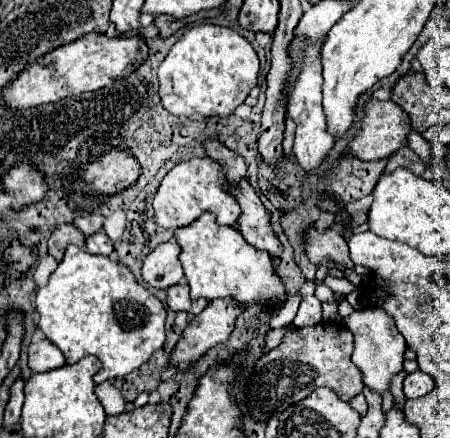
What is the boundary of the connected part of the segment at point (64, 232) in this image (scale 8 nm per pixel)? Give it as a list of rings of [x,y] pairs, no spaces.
[[[58,225],[54,229],[50,241],[48,241],[48,251],[56,261],[60,261],[64,257],[64,249],[68,245],[78,245],[82,249],[84,243],[86,243],[86,237],[84,237],[84,233],[80,233],[78,227],[74,227],[74,225]]]

